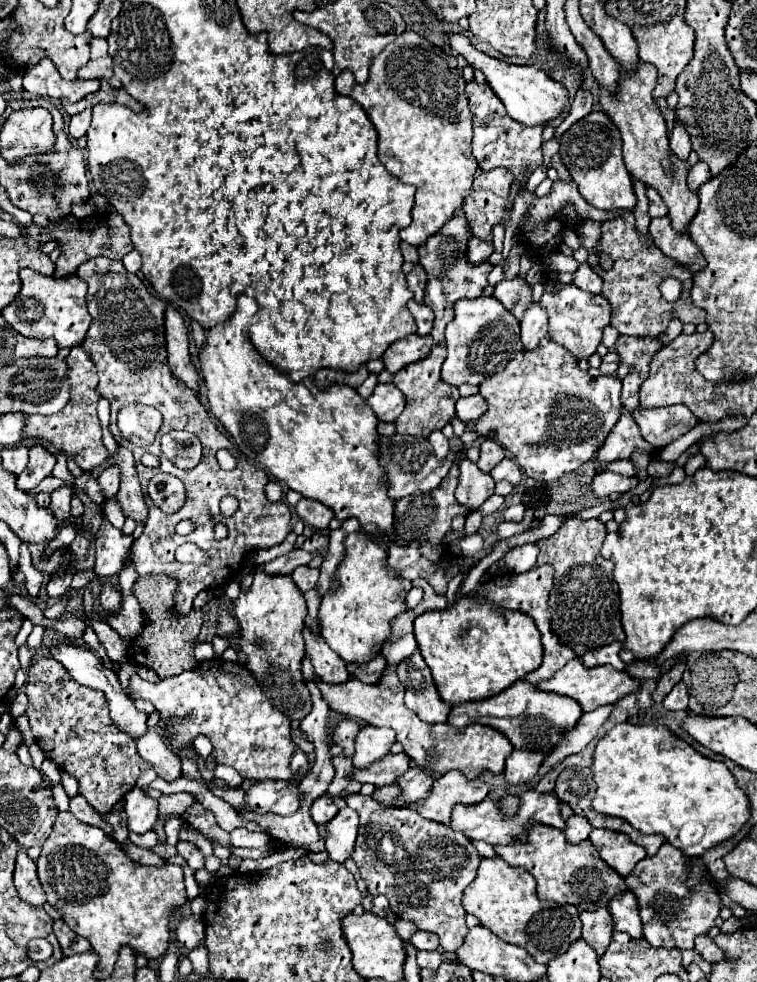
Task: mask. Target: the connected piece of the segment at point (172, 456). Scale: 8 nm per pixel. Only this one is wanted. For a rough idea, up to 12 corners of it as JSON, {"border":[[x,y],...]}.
{"border":[[184,430],[162,436],[162,454],[178,468],[200,462],[200,440]]}

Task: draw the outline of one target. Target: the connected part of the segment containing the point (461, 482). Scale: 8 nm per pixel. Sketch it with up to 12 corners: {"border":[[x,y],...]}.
{"border":[[458,460],[456,498],[476,510],[490,494],[494,480],[474,462]]}

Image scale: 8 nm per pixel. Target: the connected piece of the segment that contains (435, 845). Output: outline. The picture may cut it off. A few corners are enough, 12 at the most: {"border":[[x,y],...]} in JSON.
{"border":[[364,794],[352,860],[368,892],[456,952],[470,838]]}

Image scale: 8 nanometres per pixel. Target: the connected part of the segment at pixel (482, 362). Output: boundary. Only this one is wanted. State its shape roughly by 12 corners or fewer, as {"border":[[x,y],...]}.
{"border":[[492,296],[458,300],[442,380],[482,384],[522,352]]}

